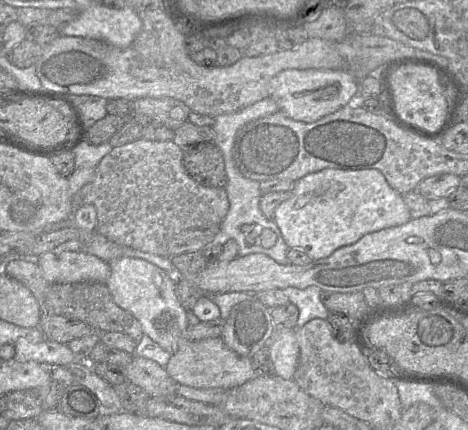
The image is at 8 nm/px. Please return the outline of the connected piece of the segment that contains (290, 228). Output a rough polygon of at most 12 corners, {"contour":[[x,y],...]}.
{"contour":[[377,169],[295,181],[273,220],[319,260],[411,219]]}

